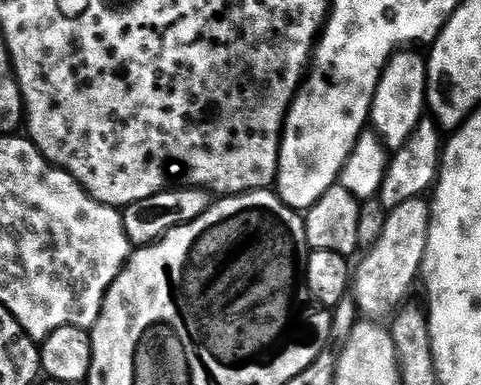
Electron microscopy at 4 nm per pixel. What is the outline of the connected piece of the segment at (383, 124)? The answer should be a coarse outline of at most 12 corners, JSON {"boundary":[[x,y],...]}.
{"boundary":[[410,49],[387,61],[370,106],[390,153],[427,110],[426,59]]}

